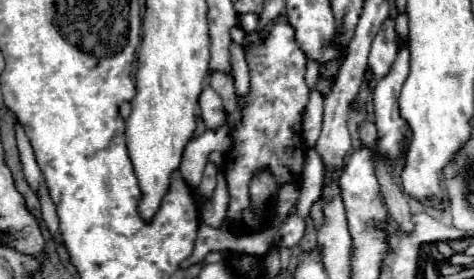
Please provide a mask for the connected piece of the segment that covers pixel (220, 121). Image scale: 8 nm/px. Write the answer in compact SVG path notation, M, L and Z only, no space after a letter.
M209 86L203 88L203 92L199 96L199 106L201 106L201 118L209 130L215 130L215 128L221 128L227 124L223 102L213 88L209 88Z

